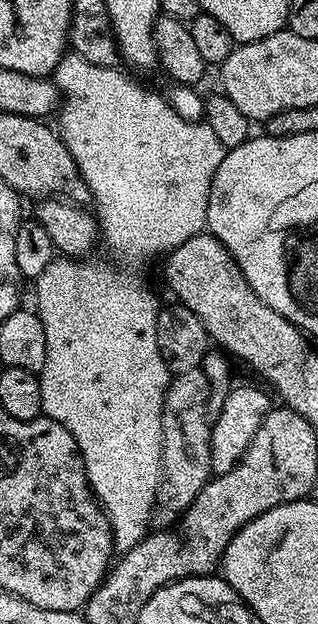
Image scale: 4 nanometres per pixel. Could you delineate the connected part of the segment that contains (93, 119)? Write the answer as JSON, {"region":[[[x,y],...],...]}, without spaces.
{"region":[[[86,62],[85,64],[64,64],[64,72],[54,73],[54,83],[63,93],[62,103],[58,108],[58,117],[60,116],[58,135],[63,140],[66,150],[74,158],[81,178],[86,182],[91,203],[96,203],[94,215],[103,243],[105,240],[110,251],[117,252],[118,255],[125,256],[128,260],[148,260],[151,256],[158,255],[159,252],[161,254],[173,252],[178,246],[182,246],[182,242],[199,236],[205,231],[208,223],[210,186],[226,149],[222,146],[222,142],[218,142],[218,134],[214,134],[214,130],[210,130],[206,122],[195,124],[192,120],[183,120],[176,113],[179,111],[165,97],[164,101],[158,93],[151,92],[150,89],[143,88],[140,84],[135,84],[126,73],[120,71],[119,67],[107,68],[106,66],[94,66],[94,62]]]}

